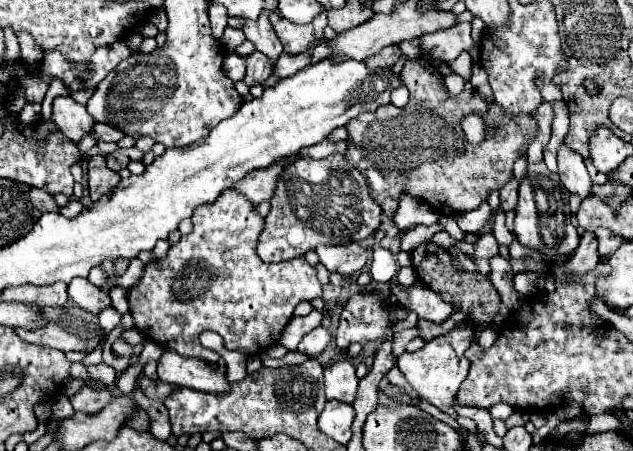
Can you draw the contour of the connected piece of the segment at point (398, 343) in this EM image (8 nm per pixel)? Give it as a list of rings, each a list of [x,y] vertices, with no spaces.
[[[417,327],[394,333],[394,339],[392,341],[394,356],[398,358],[401,354],[403,354],[406,351],[406,346],[409,341],[417,336],[419,336]]]

